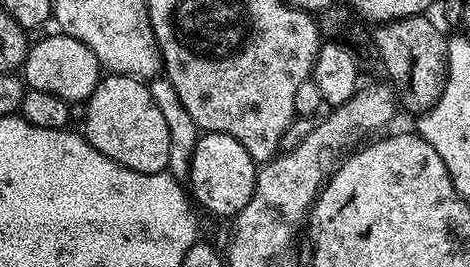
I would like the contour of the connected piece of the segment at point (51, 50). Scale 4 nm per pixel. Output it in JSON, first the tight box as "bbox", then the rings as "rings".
{"bbox":[21,32,101,103],"rings":[[[54,32],[40,42],[30,43],[27,56],[21,67],[21,77],[28,87],[37,92],[53,92],[61,100],[72,103],[86,102],[97,88],[101,77],[101,67],[97,56],[81,40],[71,38],[62,32]]]}

